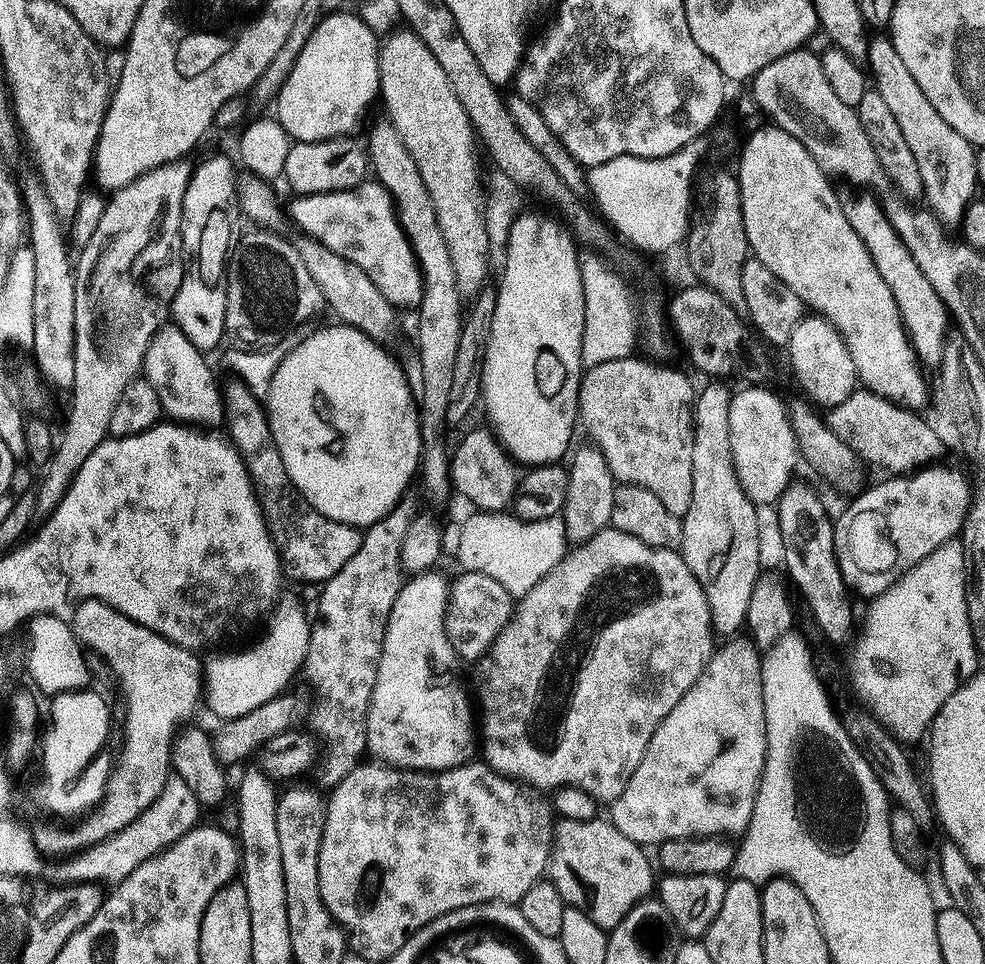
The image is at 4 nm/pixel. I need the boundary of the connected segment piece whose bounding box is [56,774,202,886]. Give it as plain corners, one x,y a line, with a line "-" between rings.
173,774
168,777
166,790
162,790
162,798
158,798
158,802
154,802
154,806
150,806
150,810
146,810
146,814
142,814
138,822
126,826
126,830
122,830
114,838
101,839
100,843
95,844
93,848
63,863
66,865
56,872
57,878
60,879
57,881
68,886
118,885
126,878
130,878
130,874
134,874
138,866
150,862
156,856
161,856
165,850
174,847
182,838
186,838
186,834
190,834
201,823
200,813
202,813
202,807
194,792
180,776

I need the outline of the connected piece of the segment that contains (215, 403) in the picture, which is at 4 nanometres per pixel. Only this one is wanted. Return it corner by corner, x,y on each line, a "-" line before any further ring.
165,326
150,342
146,350
143,379
154,386
158,398
162,398
162,412
169,421
197,430
216,430
225,423
226,409
222,399
222,388
216,385
216,376
208,365
209,357
200,351
194,342
186,338
181,328

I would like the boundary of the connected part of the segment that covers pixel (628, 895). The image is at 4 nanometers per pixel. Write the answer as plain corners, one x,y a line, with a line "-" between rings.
597,818
590,822
561,819
554,828
550,882
558,894
562,894
567,907
577,908
600,928
613,930
636,906
649,899
657,887
658,876
652,873
652,864
644,852
647,851
641,845
630,842
630,838
626,838
626,834
622,834
622,830
615,828
607,819

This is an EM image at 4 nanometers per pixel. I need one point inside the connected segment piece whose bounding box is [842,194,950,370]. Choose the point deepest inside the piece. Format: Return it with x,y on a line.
925,318

